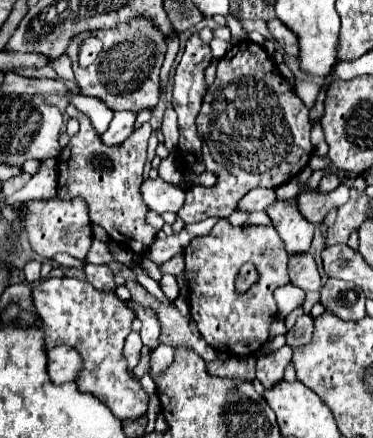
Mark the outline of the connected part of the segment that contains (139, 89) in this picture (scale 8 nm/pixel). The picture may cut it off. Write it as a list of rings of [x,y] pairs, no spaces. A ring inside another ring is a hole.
[[[134,19],[114,29],[84,32],[71,41],[65,54],[72,59],[76,83],[80,85],[80,91],[84,95],[100,97],[114,111],[142,111],[148,107],[156,107],[160,97],[158,73],[166,55],[166,37],[158,29],[154,29],[152,21]],[[88,37],[98,37],[102,41],[102,53],[90,67],[84,69],[78,65],[78,51],[82,41]]]

